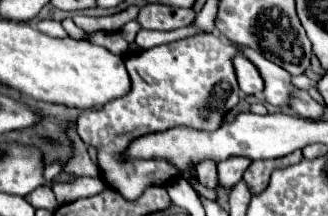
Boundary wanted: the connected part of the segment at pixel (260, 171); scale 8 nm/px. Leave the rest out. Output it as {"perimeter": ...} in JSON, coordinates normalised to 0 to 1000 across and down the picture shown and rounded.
{"perimeter":[[[899,699],[887,718],[869,718],[857,736],[832,736],[832,745],[771,745],[753,792],[741,801],[741,838],[753,847],[759,884],[771,903],[796,894],[802,875],[814,875],[820,856],[820,819],[838,782],[863,782],[863,773],[881,773],[881,764],[899,764],[924,736],[924,708],[918,699]]]}

